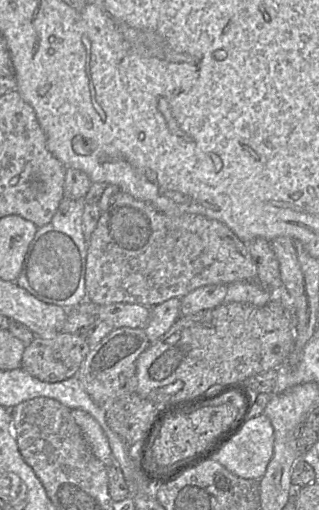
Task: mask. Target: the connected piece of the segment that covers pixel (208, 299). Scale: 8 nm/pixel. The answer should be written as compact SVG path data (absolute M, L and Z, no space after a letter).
M206 285L193 290L181 298L180 315L189 316L213 309L224 302L228 285Z

